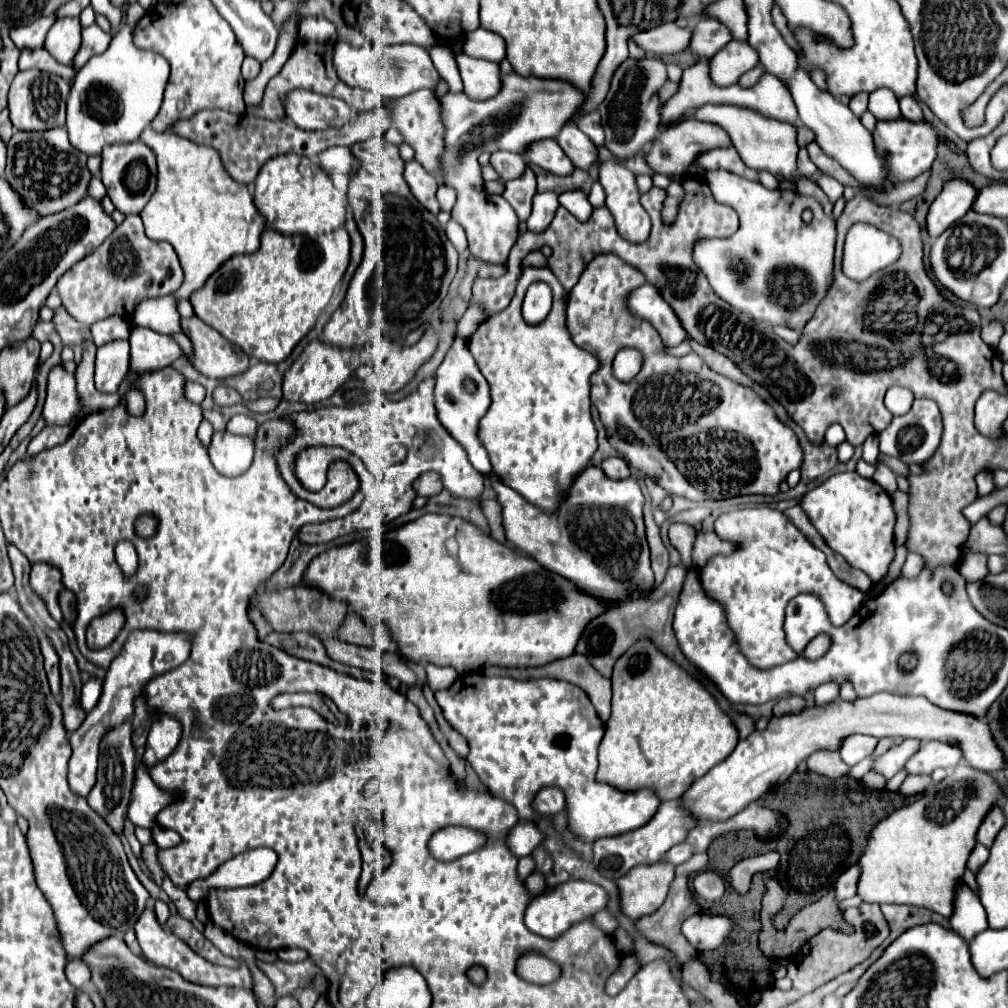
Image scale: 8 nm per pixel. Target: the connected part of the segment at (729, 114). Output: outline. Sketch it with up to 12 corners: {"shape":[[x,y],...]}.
{"shape":[[728,104],[694,118],[722,126],[746,166],[794,178],[796,126]]}

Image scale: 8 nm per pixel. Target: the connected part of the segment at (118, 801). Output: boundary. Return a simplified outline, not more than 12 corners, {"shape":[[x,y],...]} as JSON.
{"shape":[[130,722],[100,744],[88,806],[124,836],[136,756]]}

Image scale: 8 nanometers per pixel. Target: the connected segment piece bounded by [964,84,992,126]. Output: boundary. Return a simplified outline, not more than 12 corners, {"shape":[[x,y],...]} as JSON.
{"shape":[[992,84],[964,108],[964,124],[980,126],[992,96]]}

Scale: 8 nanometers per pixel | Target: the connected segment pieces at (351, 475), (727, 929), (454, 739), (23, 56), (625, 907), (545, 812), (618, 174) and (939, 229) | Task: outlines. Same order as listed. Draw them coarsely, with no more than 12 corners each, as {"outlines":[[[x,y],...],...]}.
{"outlines":[[[342,460],[330,464],[328,492],[350,500],[356,488],[356,472]],[[694,914],[682,934],[702,950],[714,950],[732,932],[732,918]],[[436,718],[450,748],[460,758],[468,754],[466,742],[444,718]],[[22,48],[20,70],[38,68],[66,82],[76,76],[74,66],[56,62],[44,48]],[[672,864],[636,866],[616,880],[630,920],[656,912],[674,880]],[[542,788],[532,808],[538,816],[564,810],[558,788]],[[600,164],[600,184],[620,236],[644,242],[650,216],[635,176]],[[950,180],[932,202],[926,232],[934,240],[972,206],[976,188]]]}

